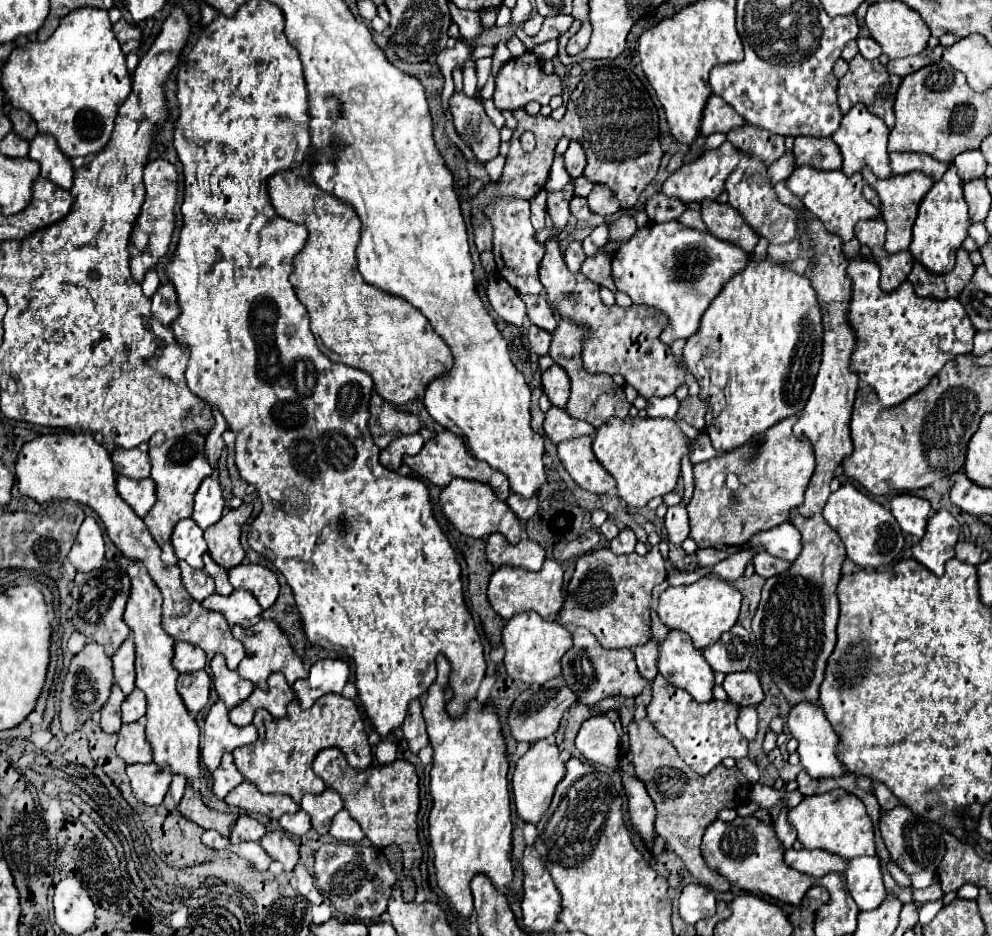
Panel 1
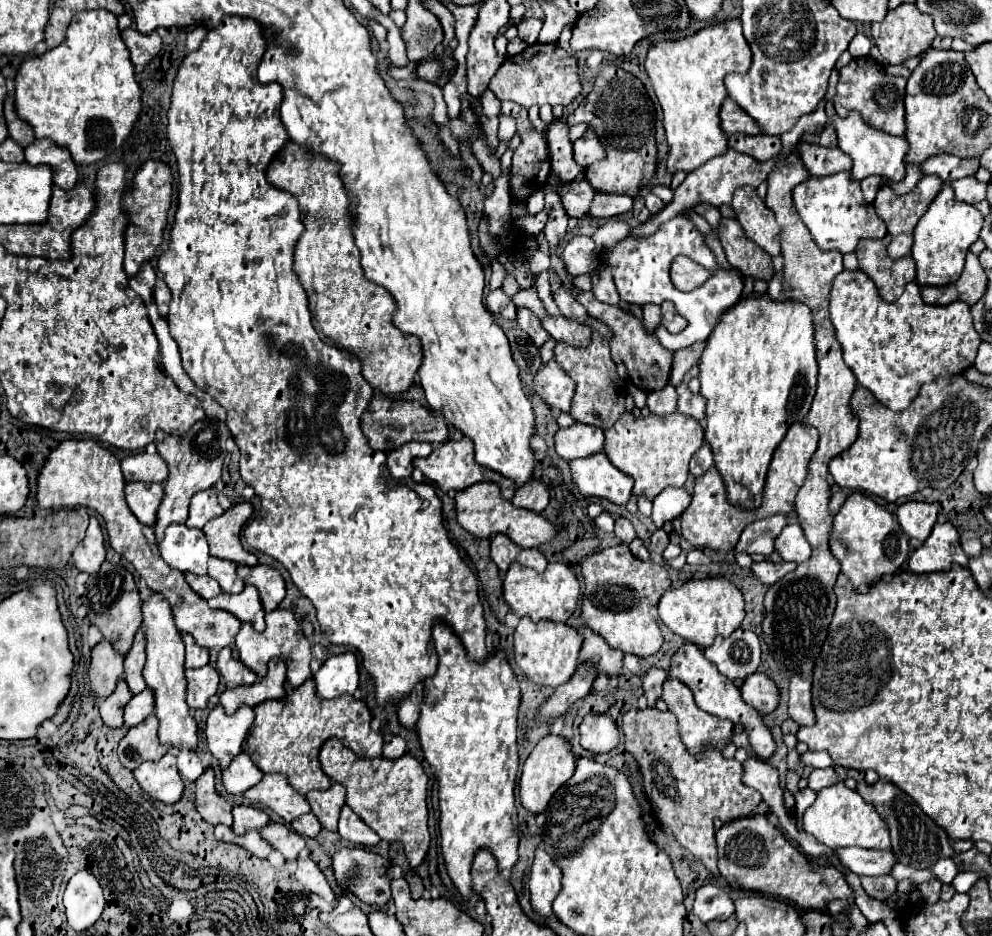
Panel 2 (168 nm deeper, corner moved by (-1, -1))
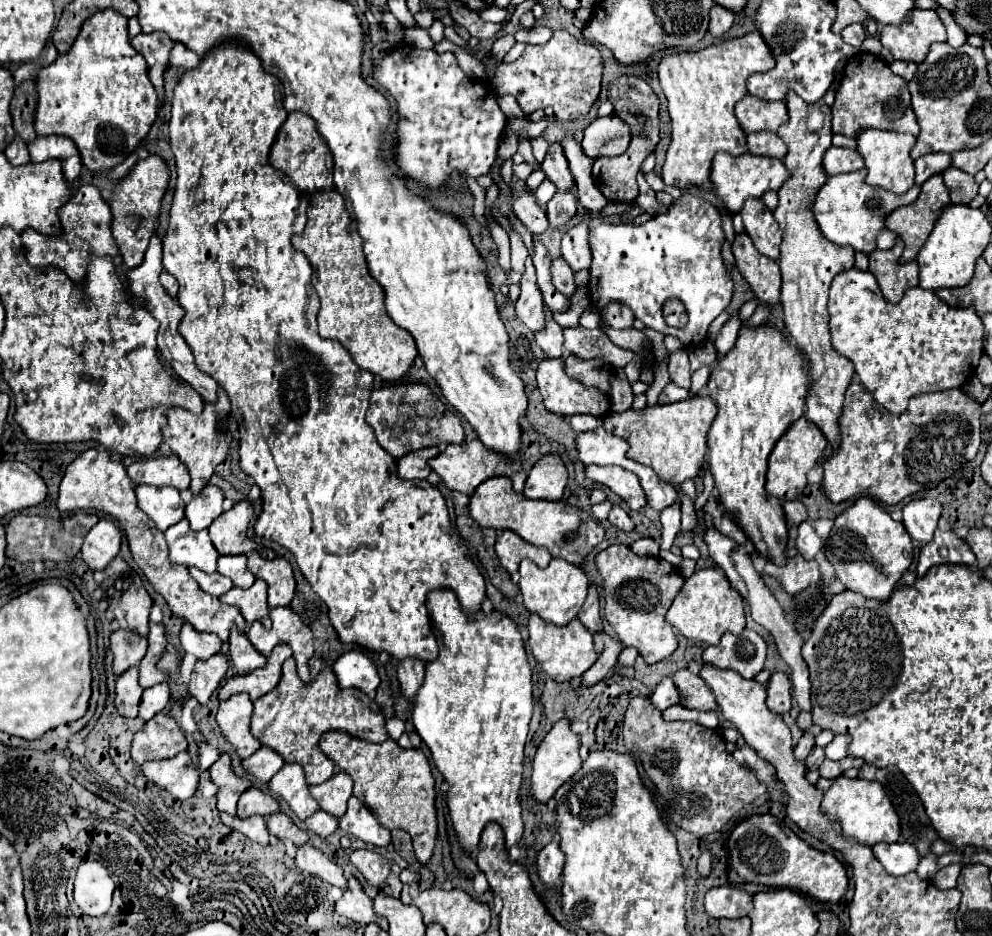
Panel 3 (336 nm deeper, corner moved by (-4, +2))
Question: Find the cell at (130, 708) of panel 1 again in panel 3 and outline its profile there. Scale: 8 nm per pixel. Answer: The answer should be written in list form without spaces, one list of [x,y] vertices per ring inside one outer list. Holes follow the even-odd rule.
[[[161,683],[161,685],[155,685],[151,689],[145,689],[143,695],[141,695],[141,703],[139,703],[139,717],[143,721],[149,721],[155,713],[163,711],[163,707],[167,705],[171,693],[169,693],[169,685],[167,683]]]

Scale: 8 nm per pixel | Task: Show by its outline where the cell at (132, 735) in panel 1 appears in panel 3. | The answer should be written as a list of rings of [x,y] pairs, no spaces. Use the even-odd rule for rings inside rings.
[[[157,713],[135,733],[131,745],[131,759],[141,765],[149,759],[173,757],[185,749],[187,739],[177,721],[169,715]]]

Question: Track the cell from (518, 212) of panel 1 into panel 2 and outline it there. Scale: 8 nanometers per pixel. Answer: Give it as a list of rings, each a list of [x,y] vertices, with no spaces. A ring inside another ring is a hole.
[[[538,190],[534,192],[530,198],[528,198],[528,212],[530,214],[536,214],[544,208],[544,190]]]

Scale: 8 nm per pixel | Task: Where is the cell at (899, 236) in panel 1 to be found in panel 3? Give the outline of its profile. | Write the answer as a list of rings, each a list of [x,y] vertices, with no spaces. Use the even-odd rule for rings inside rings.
[[[933,175],[921,185],[921,193],[911,205],[903,205],[891,211],[891,215],[885,219],[885,225],[905,243],[901,263],[915,259],[941,209],[949,203],[949,191],[943,183],[943,177]]]

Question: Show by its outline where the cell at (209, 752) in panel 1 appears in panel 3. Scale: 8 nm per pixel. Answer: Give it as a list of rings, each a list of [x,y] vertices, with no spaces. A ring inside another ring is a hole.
[[[239,693],[233,699],[221,701],[217,711],[219,729],[223,737],[235,747],[235,753],[239,759],[247,759],[261,747],[261,743],[249,733],[251,711],[253,711],[253,703],[245,693]]]

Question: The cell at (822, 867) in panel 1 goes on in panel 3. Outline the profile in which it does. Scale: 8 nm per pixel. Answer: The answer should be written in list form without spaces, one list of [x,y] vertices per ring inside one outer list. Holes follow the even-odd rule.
[[[897,841],[897,843],[877,843],[871,847],[875,859],[883,865],[883,869],[889,875],[907,875],[911,871],[915,871],[917,863],[919,863],[919,855],[917,849],[909,843]]]

